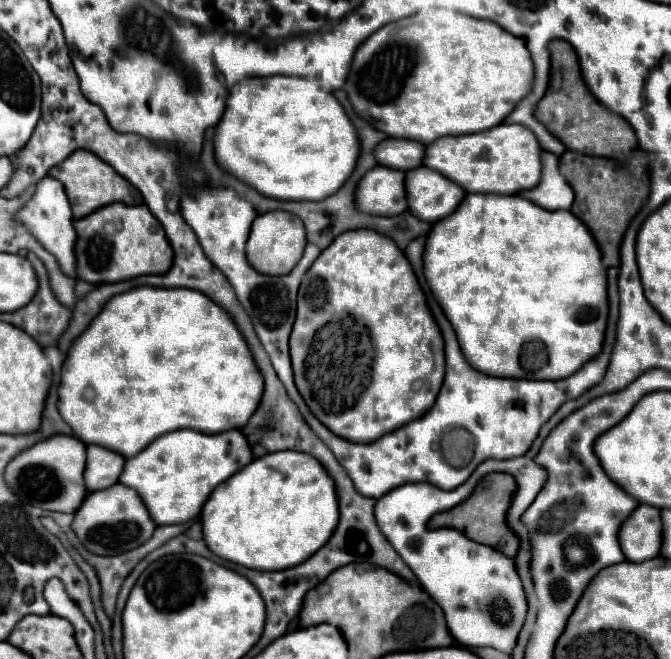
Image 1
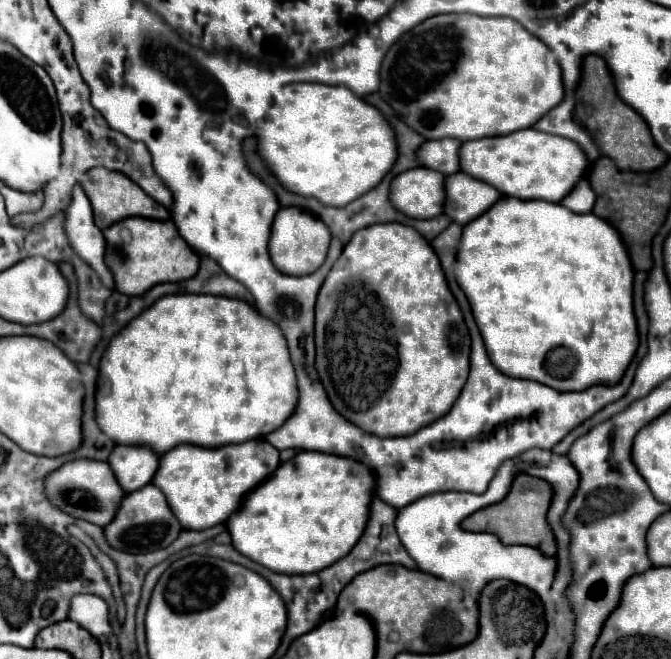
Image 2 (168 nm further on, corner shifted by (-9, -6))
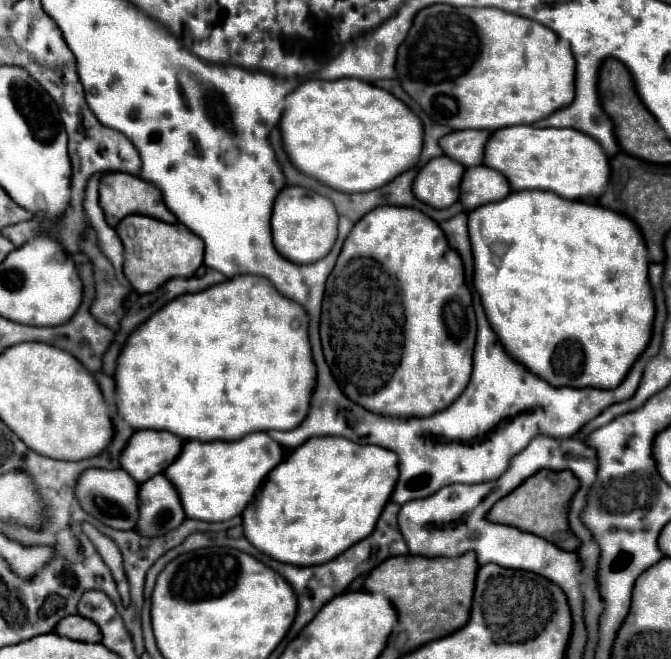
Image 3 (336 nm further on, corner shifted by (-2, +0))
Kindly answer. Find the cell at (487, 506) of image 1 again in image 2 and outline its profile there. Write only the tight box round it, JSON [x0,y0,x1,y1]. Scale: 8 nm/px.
[463,475,557,557]

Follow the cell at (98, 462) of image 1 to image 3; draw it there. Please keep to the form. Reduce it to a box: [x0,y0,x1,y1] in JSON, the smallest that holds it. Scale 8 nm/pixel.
[120,431,180,483]

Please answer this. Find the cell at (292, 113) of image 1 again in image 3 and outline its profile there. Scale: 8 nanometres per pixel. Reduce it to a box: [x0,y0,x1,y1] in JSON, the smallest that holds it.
[280,79,422,193]

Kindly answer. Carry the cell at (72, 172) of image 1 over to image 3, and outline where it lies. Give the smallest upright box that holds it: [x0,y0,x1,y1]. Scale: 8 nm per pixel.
[98,173,176,227]

